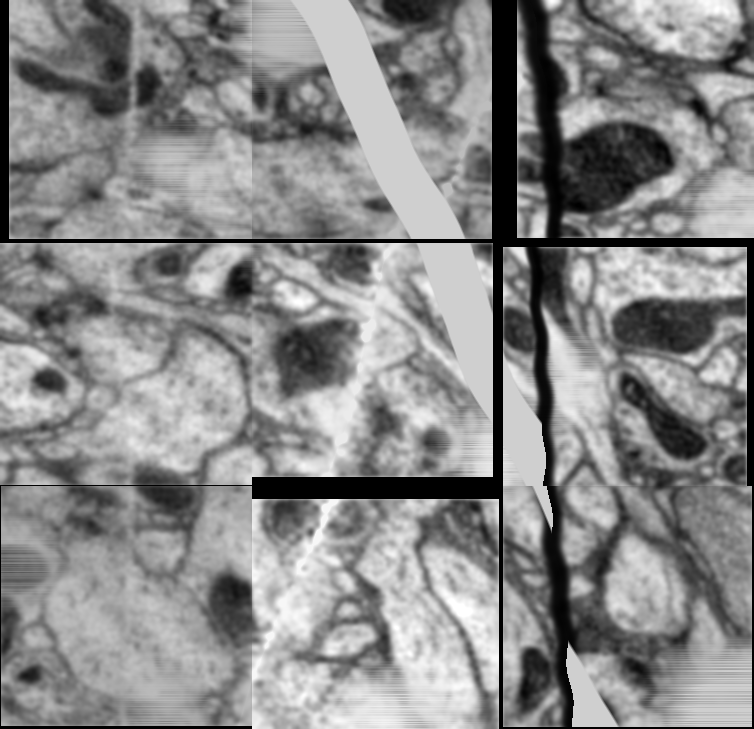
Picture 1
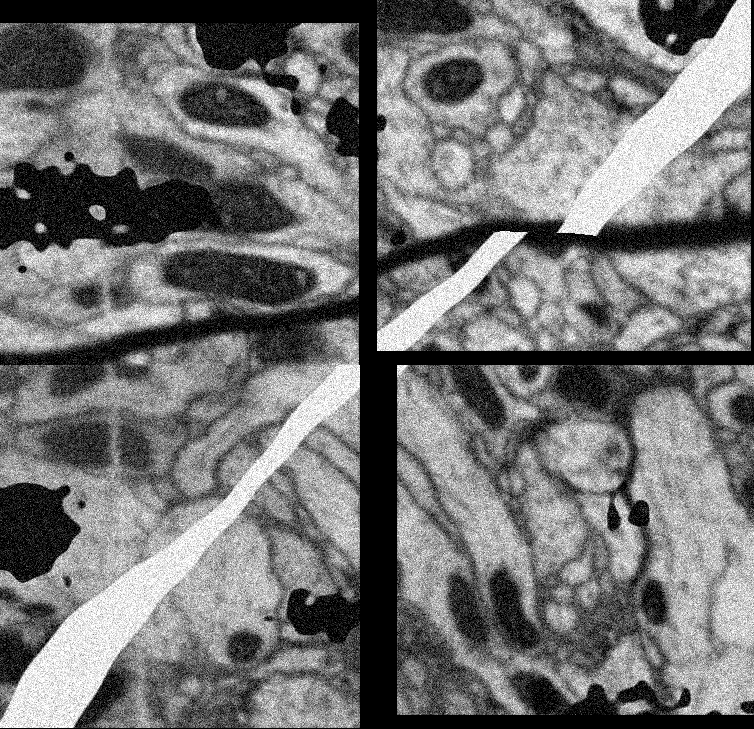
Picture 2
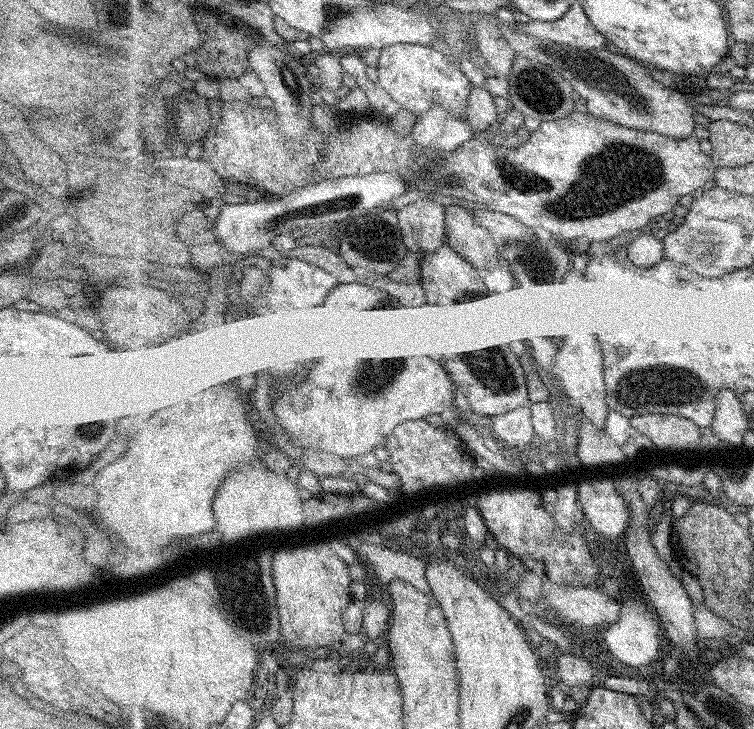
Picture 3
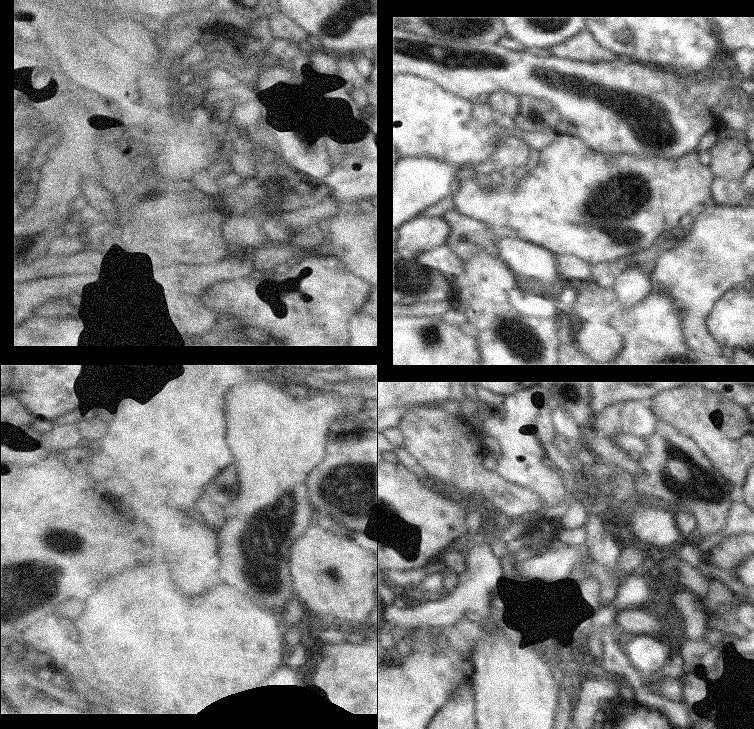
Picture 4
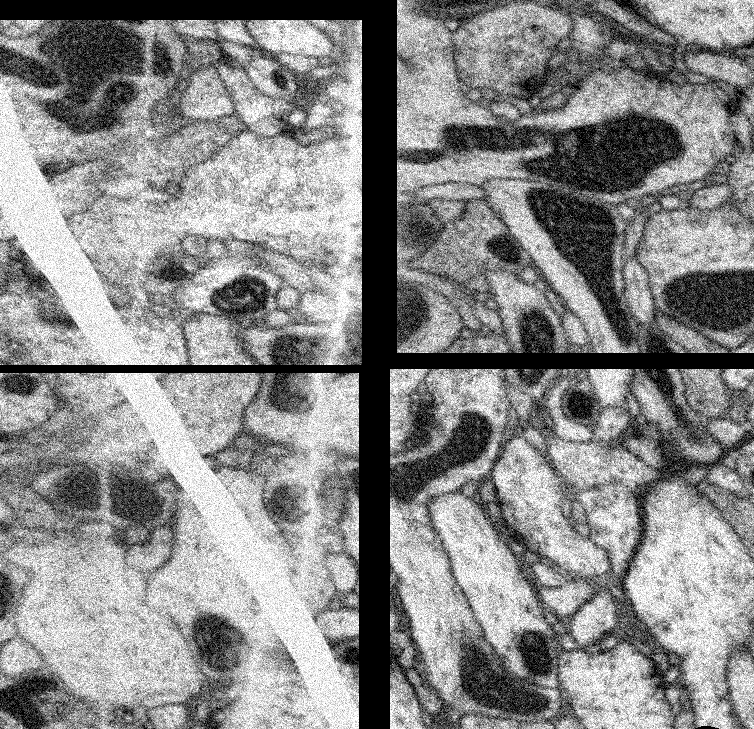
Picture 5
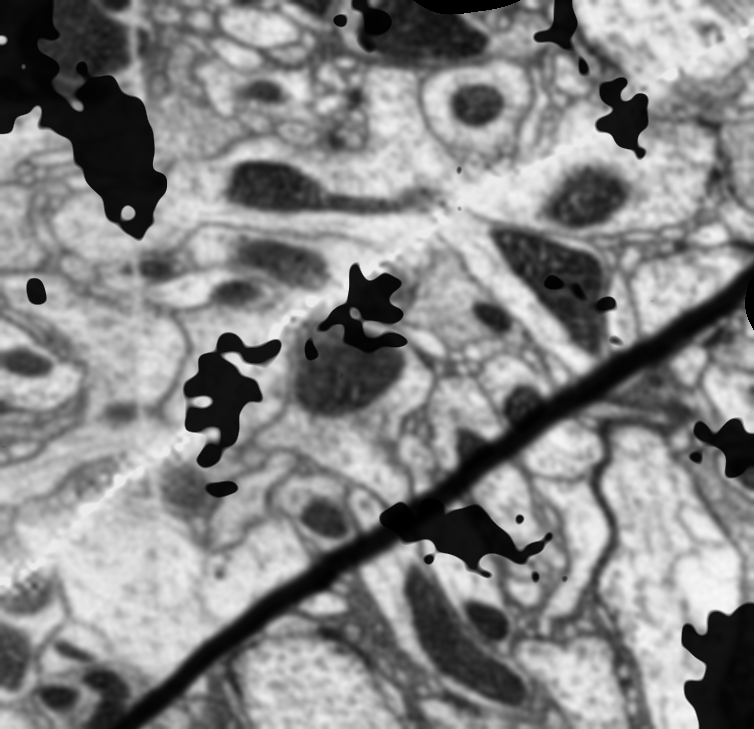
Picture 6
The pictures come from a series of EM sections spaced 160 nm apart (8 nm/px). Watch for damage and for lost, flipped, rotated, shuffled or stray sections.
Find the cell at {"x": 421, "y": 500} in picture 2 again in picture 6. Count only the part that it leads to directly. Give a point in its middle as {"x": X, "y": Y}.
{"x": 345, "y": 367}

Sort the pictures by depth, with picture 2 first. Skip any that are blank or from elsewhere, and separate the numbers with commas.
2, 6, 5, 1, 3, 4

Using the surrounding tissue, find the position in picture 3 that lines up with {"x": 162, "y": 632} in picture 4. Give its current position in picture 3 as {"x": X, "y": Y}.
{"x": 139, "y": 641}

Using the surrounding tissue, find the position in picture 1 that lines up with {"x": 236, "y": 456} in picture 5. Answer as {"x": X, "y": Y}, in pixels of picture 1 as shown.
{"x": 238, "y": 456}

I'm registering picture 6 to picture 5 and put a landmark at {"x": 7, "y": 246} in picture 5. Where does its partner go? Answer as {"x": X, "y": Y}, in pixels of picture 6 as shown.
{"x": 41, "y": 218}

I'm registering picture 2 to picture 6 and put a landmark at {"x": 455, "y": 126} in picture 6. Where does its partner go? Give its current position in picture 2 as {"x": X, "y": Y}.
{"x": 437, "y": 97}

